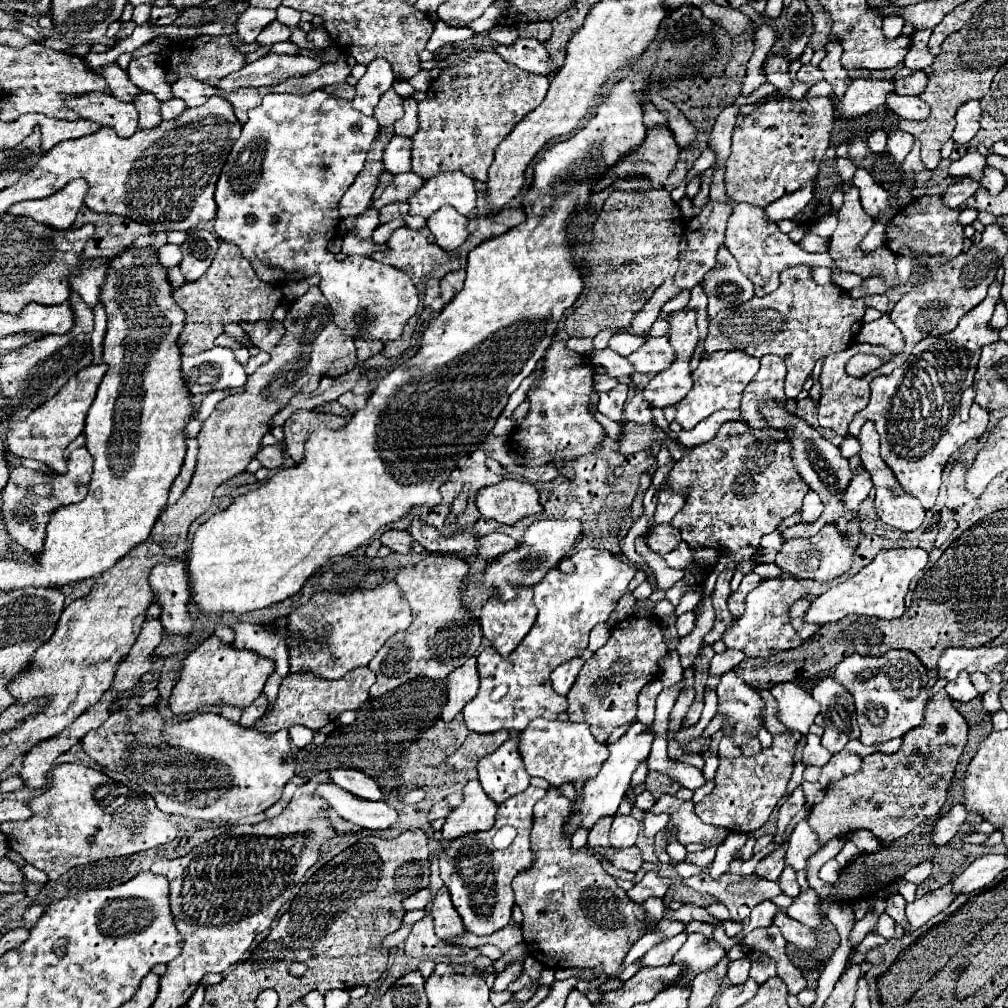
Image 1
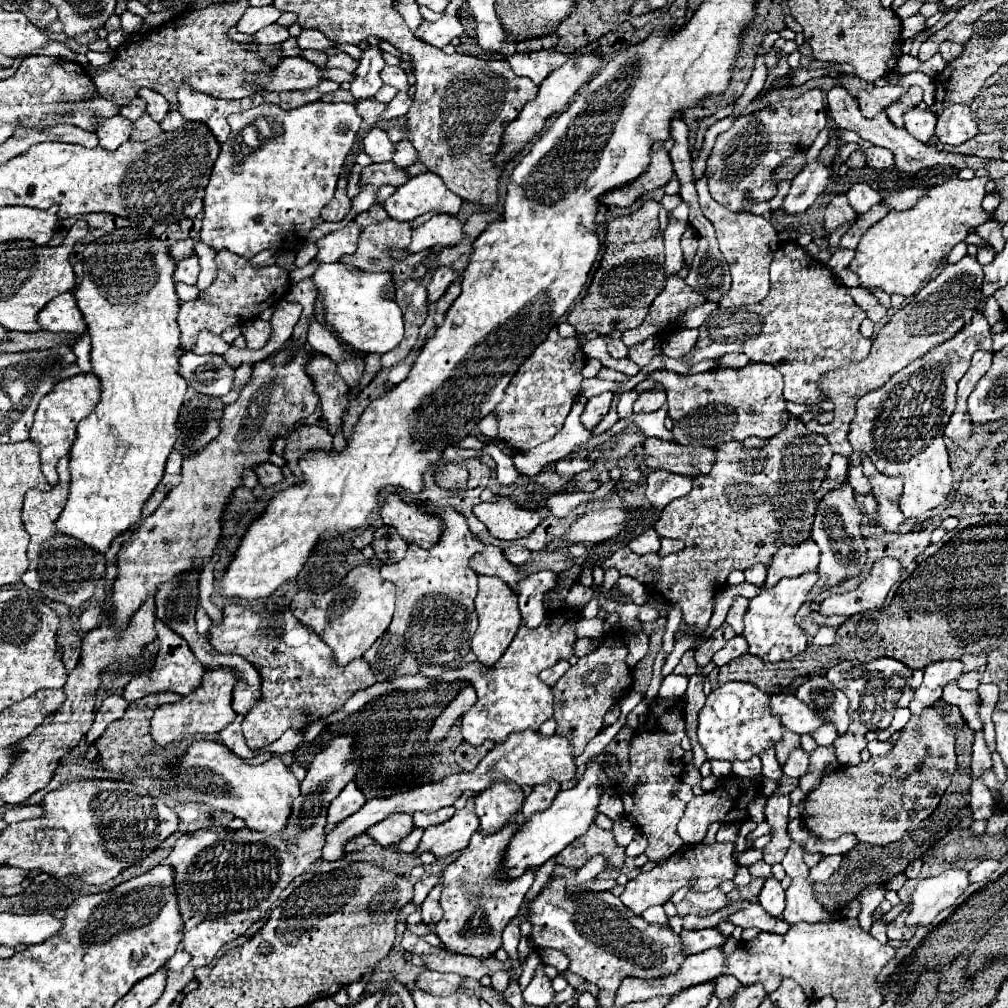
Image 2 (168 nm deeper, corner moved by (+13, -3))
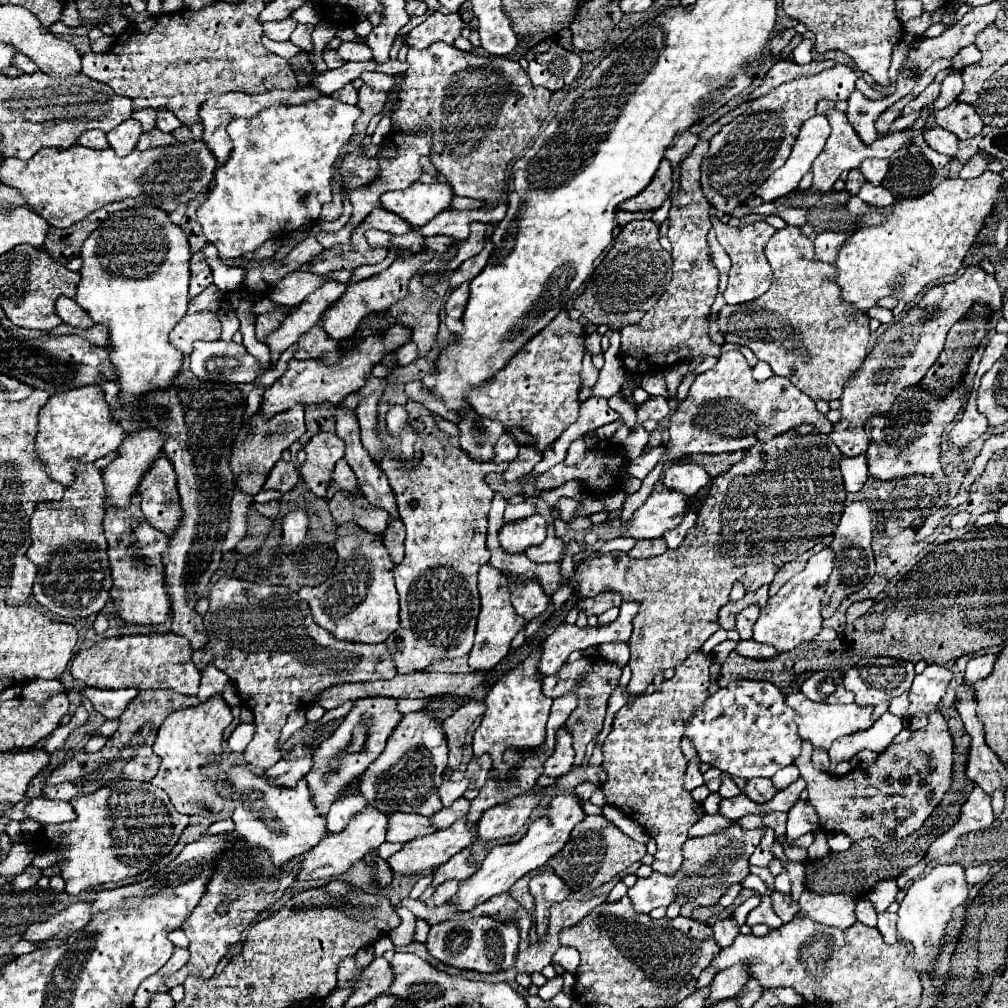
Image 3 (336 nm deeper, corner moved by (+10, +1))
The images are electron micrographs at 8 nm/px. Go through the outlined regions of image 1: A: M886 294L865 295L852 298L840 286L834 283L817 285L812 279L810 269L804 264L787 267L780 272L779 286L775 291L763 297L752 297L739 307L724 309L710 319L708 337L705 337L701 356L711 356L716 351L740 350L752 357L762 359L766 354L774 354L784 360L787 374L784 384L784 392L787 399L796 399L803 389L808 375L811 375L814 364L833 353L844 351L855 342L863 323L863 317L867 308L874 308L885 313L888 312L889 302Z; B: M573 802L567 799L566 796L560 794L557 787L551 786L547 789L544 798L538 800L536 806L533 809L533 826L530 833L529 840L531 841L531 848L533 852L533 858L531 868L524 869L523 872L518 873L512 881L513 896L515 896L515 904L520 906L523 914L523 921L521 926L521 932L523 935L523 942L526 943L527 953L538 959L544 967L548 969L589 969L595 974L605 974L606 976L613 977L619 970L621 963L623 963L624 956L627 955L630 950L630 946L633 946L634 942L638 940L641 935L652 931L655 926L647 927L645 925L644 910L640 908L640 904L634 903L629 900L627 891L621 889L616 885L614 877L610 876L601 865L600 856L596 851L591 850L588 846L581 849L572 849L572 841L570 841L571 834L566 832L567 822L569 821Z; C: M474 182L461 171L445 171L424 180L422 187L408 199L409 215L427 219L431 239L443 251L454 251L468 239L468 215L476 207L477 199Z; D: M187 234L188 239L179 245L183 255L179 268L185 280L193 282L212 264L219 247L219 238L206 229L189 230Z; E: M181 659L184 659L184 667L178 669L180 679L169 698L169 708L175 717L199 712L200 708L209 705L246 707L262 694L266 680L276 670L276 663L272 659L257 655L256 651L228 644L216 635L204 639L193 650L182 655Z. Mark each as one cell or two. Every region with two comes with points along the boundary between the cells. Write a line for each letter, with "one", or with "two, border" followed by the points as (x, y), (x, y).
A: one
B: one
C: two, border (467, 216), (461, 214), (454, 207), (445, 204), (440, 206), (427, 220)
D: one
E: one

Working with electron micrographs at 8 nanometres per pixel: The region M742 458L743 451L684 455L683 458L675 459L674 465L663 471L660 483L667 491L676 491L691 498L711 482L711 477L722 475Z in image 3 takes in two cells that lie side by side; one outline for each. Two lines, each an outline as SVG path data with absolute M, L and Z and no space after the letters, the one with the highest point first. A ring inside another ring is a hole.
M743 451L728 452L714 455L684 455L683 458L675 459L675 463L689 463L693 462L704 467L705 472L708 472L710 477L716 477L722 475L727 469L731 468L731 465L736 464L743 458Z
M693 462L675 463L663 471L660 483L667 491L676 491L686 497L694 497L701 488L704 488L711 477L704 467Z

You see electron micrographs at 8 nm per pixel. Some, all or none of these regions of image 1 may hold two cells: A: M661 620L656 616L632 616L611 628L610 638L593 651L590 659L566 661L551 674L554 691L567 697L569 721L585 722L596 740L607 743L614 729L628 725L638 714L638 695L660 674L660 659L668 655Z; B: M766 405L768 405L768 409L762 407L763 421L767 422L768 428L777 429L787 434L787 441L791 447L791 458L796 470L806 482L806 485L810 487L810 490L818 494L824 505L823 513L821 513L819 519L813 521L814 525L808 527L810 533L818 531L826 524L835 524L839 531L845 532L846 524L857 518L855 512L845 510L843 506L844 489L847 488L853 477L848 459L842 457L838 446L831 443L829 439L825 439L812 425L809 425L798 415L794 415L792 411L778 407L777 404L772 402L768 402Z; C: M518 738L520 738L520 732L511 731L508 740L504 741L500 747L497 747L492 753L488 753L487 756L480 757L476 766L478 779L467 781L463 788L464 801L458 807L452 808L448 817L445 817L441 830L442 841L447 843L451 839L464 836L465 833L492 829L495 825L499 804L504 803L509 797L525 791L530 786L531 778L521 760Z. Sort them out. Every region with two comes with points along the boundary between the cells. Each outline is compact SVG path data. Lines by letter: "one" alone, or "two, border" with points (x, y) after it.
A: two, border (585, 660), (576, 678), (567, 696)
B: one
C: two, border (478, 779), (483, 791), (492, 800), (499, 803)

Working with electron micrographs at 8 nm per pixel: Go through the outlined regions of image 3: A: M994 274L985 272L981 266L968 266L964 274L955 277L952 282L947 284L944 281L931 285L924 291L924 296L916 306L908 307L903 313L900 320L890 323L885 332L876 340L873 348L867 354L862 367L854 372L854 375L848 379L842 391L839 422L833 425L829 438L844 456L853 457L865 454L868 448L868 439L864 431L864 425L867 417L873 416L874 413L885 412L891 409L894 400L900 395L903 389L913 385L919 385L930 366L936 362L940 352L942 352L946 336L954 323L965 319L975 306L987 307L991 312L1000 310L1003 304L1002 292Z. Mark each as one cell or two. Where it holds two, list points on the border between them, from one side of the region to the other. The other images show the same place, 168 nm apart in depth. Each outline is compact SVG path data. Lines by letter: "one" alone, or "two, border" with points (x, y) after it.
A: one

